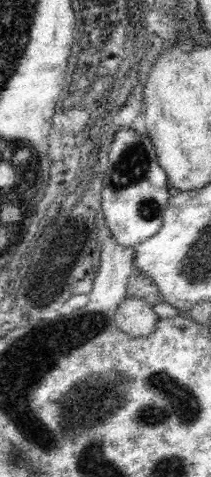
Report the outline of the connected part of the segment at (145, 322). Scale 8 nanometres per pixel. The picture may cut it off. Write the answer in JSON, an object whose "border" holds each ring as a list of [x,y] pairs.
{"border":[[[126,296],[115,314],[116,326],[132,336],[147,337],[160,320],[153,308],[144,299]]]}

